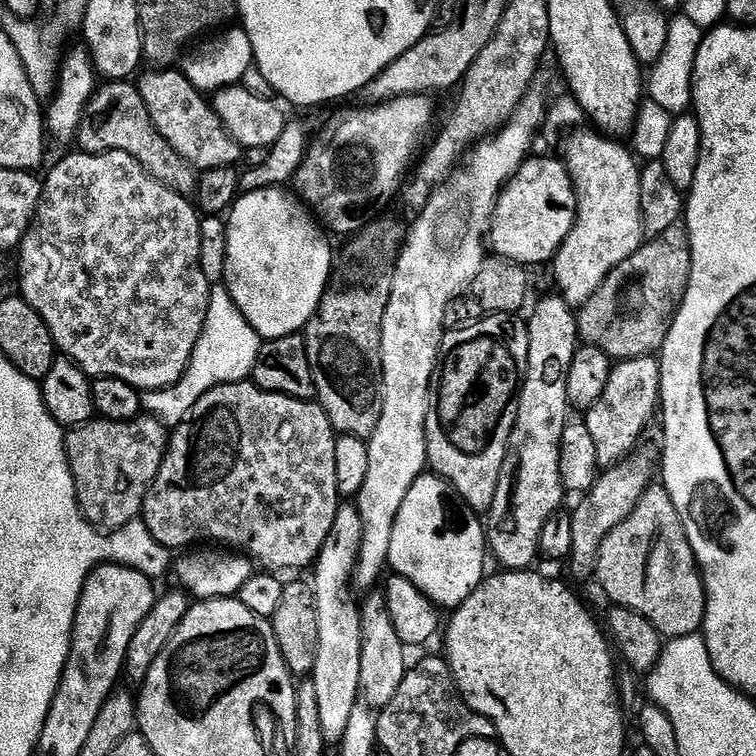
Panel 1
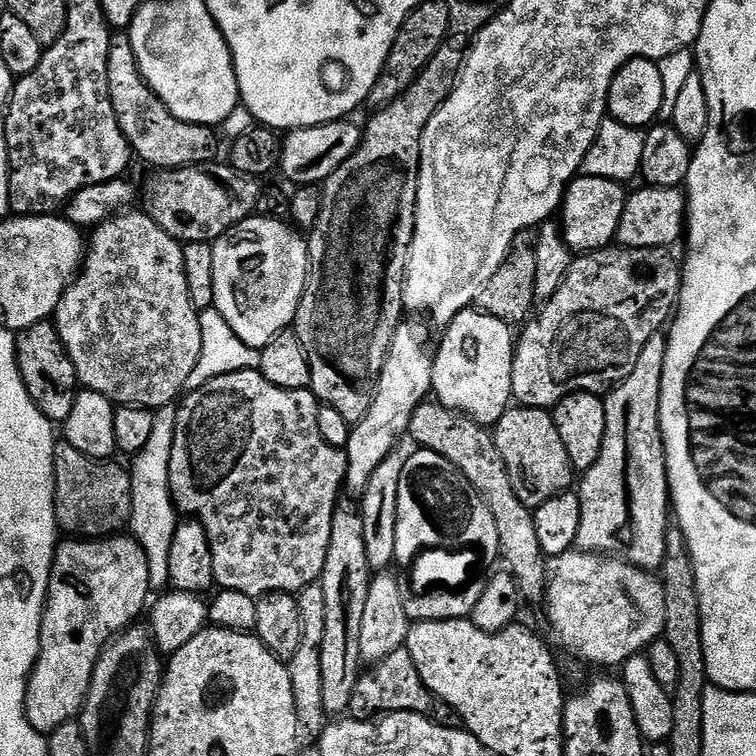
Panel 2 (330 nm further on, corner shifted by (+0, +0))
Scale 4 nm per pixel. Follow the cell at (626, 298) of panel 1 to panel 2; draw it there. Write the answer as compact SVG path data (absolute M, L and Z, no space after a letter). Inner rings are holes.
M609 246L573 259L562 286L558 286L555 294L543 301L541 308L544 309L541 312L539 309L523 325L524 333L521 336L519 333L515 341L516 356L512 360L515 403L526 408L552 410L571 392L600 394L609 386L621 384L634 366L638 366L638 354L642 354L646 342L650 342L650 338L654 338L654 334L669 323L677 307L682 268L670 253L663 248Z

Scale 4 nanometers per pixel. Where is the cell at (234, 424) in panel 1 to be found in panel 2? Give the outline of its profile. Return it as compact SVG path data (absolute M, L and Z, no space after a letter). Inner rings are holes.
M259 370L247 372L228 372L225 376L206 382L198 390L188 392L183 397L176 413L176 429L172 435L172 453L168 467L168 489L172 492L172 502L177 513L188 518L195 518L206 530L210 550L214 558L214 581L223 591L241 592L253 598L266 596L270 592L290 592L299 594L308 584L319 581L326 566L326 554L330 550L330 534L332 519L338 507L336 499L340 496L340 488L345 487L348 474L348 458L341 449L331 448L322 438L322 430L318 430L318 403L315 394L308 388L302 390L286 390L266 382Z

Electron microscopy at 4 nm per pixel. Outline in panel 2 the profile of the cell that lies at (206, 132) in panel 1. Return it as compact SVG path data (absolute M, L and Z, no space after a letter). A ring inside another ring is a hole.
M127 34L113 35L106 62L110 102L118 118L118 126L128 140L128 147L156 170L191 168L215 161L216 136L207 124L191 124L178 117L156 97L152 87L144 81L134 58L134 46Z

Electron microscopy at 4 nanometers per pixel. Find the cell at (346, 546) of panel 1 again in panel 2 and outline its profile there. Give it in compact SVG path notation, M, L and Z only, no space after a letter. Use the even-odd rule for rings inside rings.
M416 318L408 319L397 326L382 366L382 374L378 378L374 402L370 402L370 410L366 410L364 417L355 424L348 439L346 488L356 494L366 490L370 478L374 478L374 470L378 470L391 452L397 451L399 444L396 443L400 436L409 435L408 427L414 410L418 410L418 406L425 403L432 392L434 356L427 348L429 325L419 324Z

